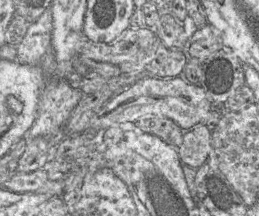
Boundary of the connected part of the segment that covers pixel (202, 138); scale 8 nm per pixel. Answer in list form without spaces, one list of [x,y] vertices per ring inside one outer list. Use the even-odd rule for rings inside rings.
[[[204,124],[183,131],[183,142],[177,149],[178,155],[183,165],[196,170],[207,162],[212,133]]]

